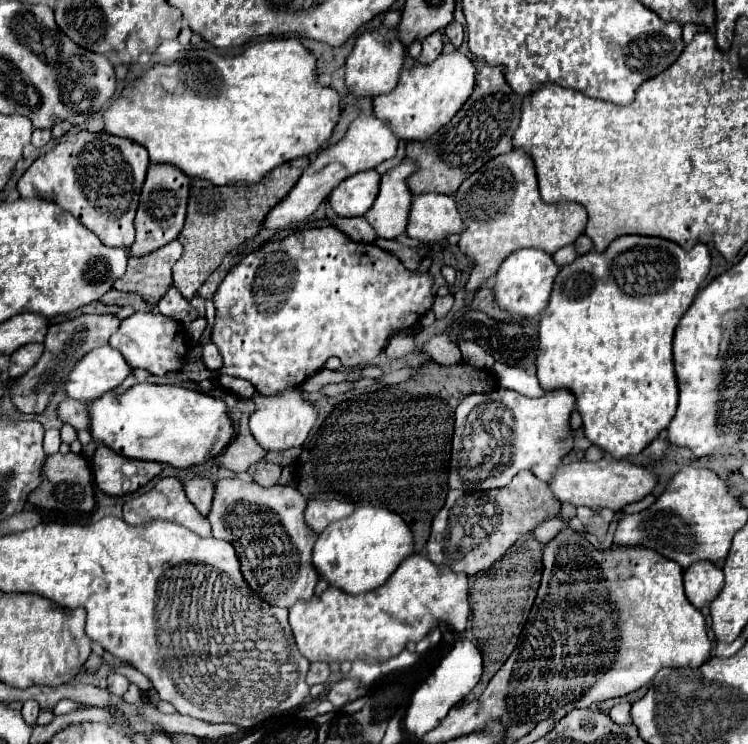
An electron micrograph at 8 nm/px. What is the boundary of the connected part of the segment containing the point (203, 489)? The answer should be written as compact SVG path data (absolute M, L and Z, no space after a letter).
M193 477L183 483L187 499L199 509L201 515L209 513L211 499L213 499L213 481L209 477Z

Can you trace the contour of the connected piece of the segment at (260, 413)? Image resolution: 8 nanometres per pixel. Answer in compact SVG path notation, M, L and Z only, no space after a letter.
M291 389L273 397L257 397L255 405L257 411L249 417L249 427L251 427L251 435L265 451L283 451L303 445L317 419L317 411L309 401L301 397L299 389Z

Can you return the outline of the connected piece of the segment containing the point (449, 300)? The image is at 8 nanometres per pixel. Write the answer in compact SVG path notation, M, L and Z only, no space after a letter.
M451 293L445 297L435 297L435 301L433 301L435 317L443 317L451 307L453 307L453 295Z

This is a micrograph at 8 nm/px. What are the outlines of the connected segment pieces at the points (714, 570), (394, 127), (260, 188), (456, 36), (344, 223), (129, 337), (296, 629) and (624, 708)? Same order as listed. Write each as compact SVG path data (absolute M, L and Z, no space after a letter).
M697 561L683 571L685 595L697 607L709 605L723 587L723 571L709 561Z
M453 51L449 55L439 55L433 63L415 63L409 71L401 71L397 87L373 99L373 113L377 119L385 121L397 139L401 141L423 141L439 131L469 99L475 87L475 65Z
M305 155L291 159L285 165L271 171L271 175L267 175L261 183L249 187L237 187L237 185L219 187L205 179L191 179L187 219L183 231L177 237L177 241L183 245L183 255L173 265L173 285L181 291L181 295L187 301L195 297L197 289L203 285L209 273L213 273L221 265L223 257L231 249L239 247L245 239L251 239L259 233L259 225L265 219L267 211L291 191L291 187L297 183L307 165L309 157Z
M449 23L449 25L445 27L445 35L451 39L451 43L453 43L455 47L459 47L461 41L463 41L463 27L461 27L459 23Z
M333 217L329 221L333 227L337 227L341 233L345 233L355 243L373 243L375 241L375 231L365 221L365 217L351 217L351 219Z
M157 311L133 313L131 317L121 321L121 327L109 339L109 345L113 349L117 349L133 369L137 369L137 367L147 369L155 375L165 375L167 371L182 370L185 366L185 353L190 350L190 343L192 343L191 339L183 339L181 325L177 321L173 321L171 317L165 317Z
M423 553L409 555L395 573L377 589L363 595L349 595L329 587L321 597L297 601L289 609L289 625L297 649L309 661L387 661L397 657L409 641L421 641L439 621L463 631L469 617L467 575L435 565Z
M619 703L609 711L609 717L617 725L627 725L627 723L631 723L629 711L631 711L631 703Z

